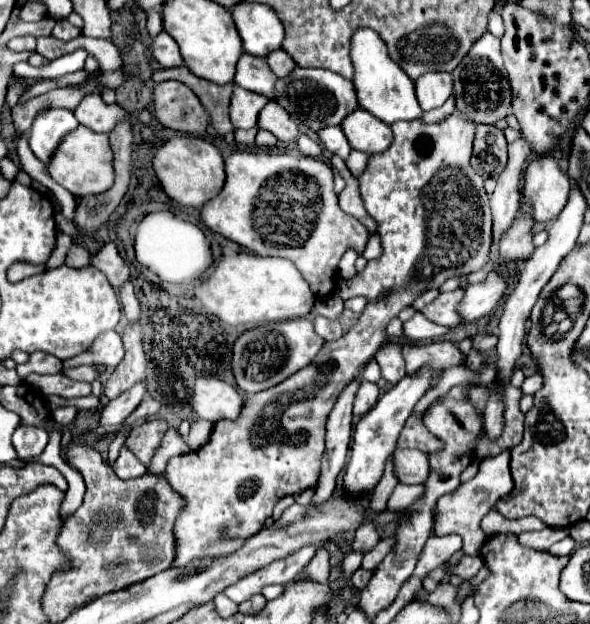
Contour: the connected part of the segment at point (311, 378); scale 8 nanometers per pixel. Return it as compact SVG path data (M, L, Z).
M459 111L439 123L423 123L421 119L399 121L391 125L395 139L387 153L369 157L367 169L357 177L357 181L365 209L379 225L383 255L377 261L369 261L367 267L353 279L341 283L341 295L363 295L369 299L369 305L363 309L357 325L351 327L351 331L341 339L327 341L311 365L291 375L291 379L279 383L279 387L249 395L243 415L239 415L235 423L229 419L215 423L209 443L201 449L169 459L165 479L183 499L183 509L173 531L173 567L183 569L195 559L219 559L235 553L249 537L263 529L263 523L267 517L271 517L277 499L311 489L319 475L319 459L323 457L325 421L341 391L355 379L361 367L385 341L385 325L397 317L403 307L411 305L423 291L441 287L443 281L451 277L465 277L485 267L493 241L493 225L483 179L469 165L475 127L477 123L465 119Z

